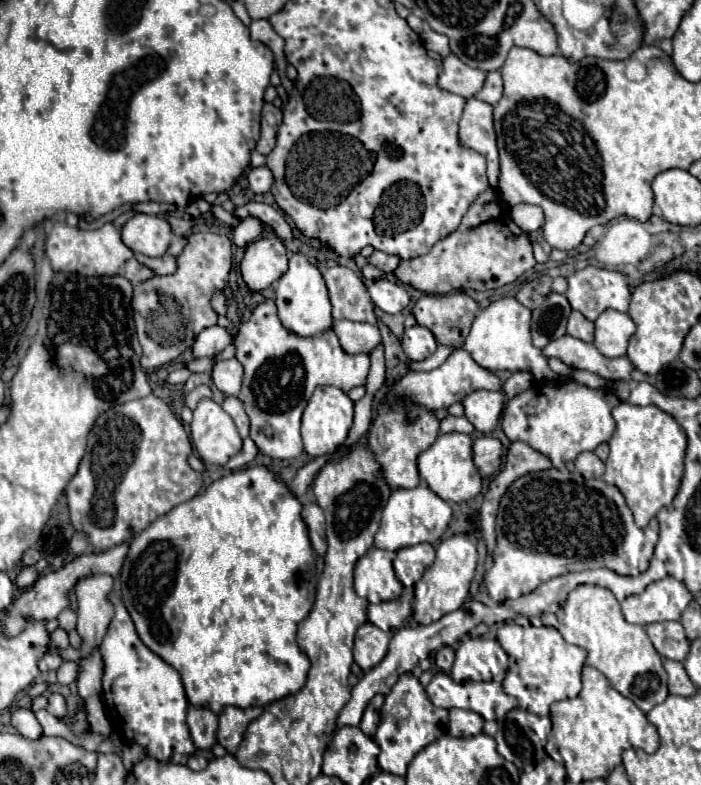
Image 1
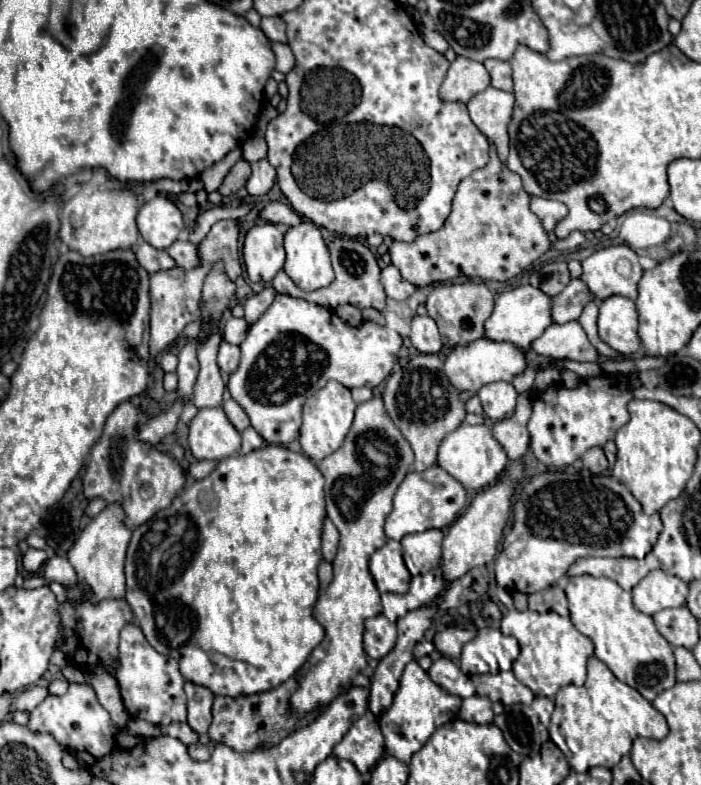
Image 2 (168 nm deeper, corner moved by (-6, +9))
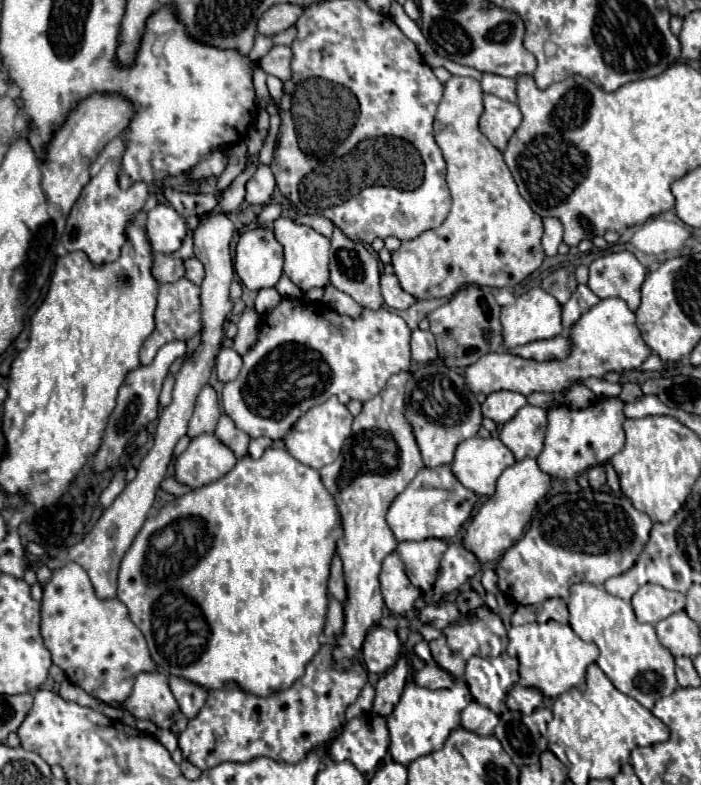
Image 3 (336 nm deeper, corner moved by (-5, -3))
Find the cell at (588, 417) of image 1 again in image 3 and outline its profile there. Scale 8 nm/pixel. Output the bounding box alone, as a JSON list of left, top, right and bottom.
[537,398,625,478]

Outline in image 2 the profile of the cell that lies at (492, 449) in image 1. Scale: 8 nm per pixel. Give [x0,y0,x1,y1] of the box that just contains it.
[492,392,532,460]

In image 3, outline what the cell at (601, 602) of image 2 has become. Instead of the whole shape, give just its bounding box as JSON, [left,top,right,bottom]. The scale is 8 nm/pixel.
[569,582,677,710]

